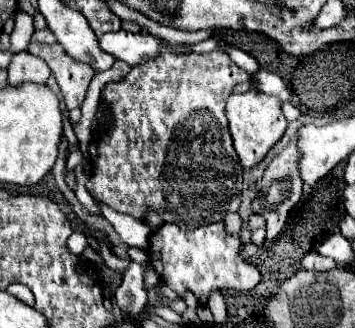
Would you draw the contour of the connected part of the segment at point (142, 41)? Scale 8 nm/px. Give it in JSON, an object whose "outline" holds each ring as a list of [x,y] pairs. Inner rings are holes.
{"outline":[[[112,31],[112,33],[104,33],[100,41],[100,47],[114,55],[120,61],[126,61],[130,65],[136,63],[146,63],[148,59],[156,59],[156,55],[160,55],[160,51],[164,47],[168,47],[172,53],[176,55],[186,55],[190,43],[182,43],[182,45],[174,45],[168,43],[166,39],[146,33],[146,31],[138,31],[138,33],[130,33],[130,31]]]}

